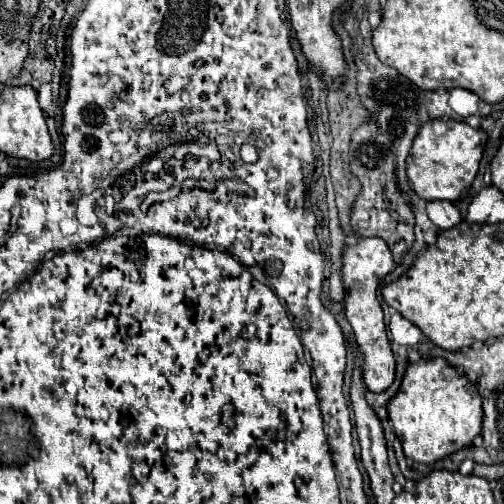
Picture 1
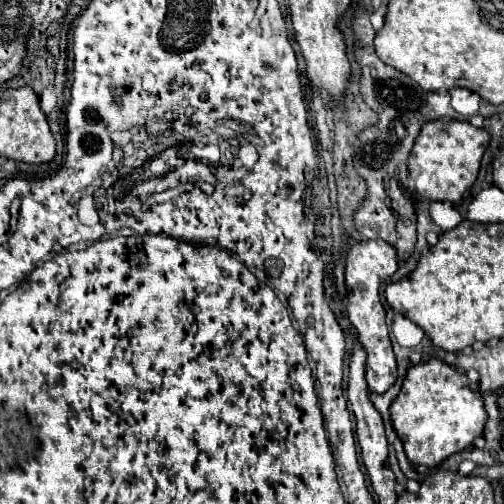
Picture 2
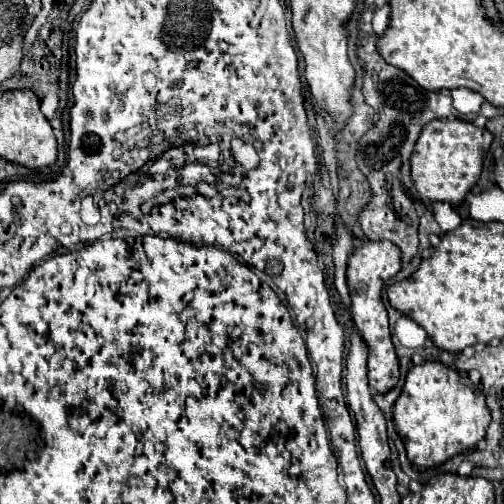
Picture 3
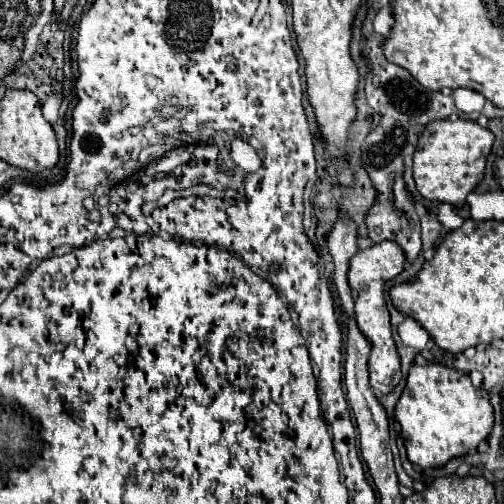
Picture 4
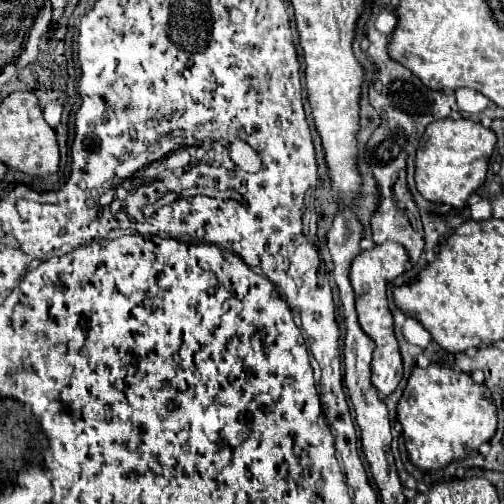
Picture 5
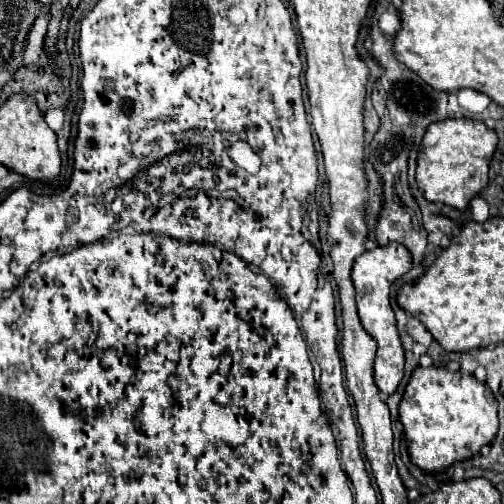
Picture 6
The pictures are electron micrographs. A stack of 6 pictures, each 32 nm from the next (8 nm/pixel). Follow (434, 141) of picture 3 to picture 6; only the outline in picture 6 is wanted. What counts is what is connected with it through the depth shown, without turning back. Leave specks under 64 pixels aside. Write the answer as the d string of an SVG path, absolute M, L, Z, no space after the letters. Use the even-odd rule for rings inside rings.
M470 118L432 122L422 140L416 168L416 182L424 198L464 212L472 196L478 196L484 188L488 188L488 170L496 144L496 132L484 122L476 122Z

